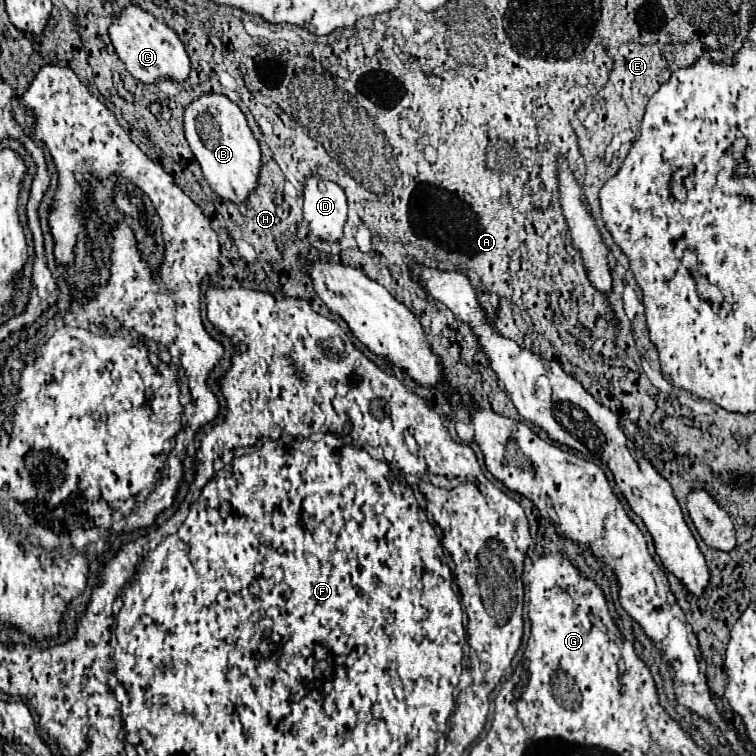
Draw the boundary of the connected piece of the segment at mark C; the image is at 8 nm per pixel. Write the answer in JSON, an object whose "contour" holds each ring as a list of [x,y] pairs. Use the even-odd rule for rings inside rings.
{"contour":[[[126,5],[110,25],[110,39],[124,61],[130,75],[134,75],[142,83],[154,83],[160,77],[168,77],[174,81],[184,81],[190,73],[190,59],[184,51],[180,37],[166,23],[158,21],[152,13],[146,13],[138,5]]]}

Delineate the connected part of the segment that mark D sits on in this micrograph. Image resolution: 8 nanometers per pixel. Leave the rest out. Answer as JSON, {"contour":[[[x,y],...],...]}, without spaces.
{"contour":[[[318,175],[304,179],[304,219],[314,237],[338,241],[342,237],[346,213],[346,195],[338,183]]]}

